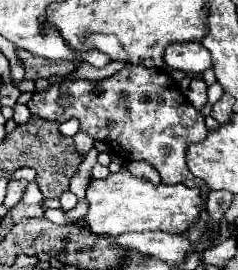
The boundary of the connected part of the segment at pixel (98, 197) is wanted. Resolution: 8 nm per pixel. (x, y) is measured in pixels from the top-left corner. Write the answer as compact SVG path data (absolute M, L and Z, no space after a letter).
M126 169L120 173L110 173L106 179L92 179L86 187L88 213L86 227L94 235L120 235L130 231L170 231L184 233L204 209L200 199L200 189L190 189L186 185L158 185L154 187L148 179L132 177Z

